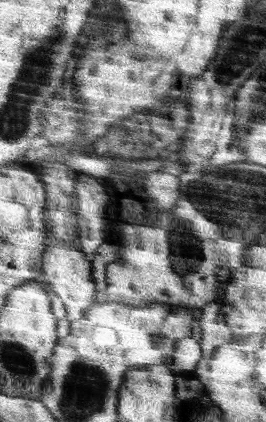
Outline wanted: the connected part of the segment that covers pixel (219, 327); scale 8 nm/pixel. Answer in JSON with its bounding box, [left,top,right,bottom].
[200,266,236,359]

